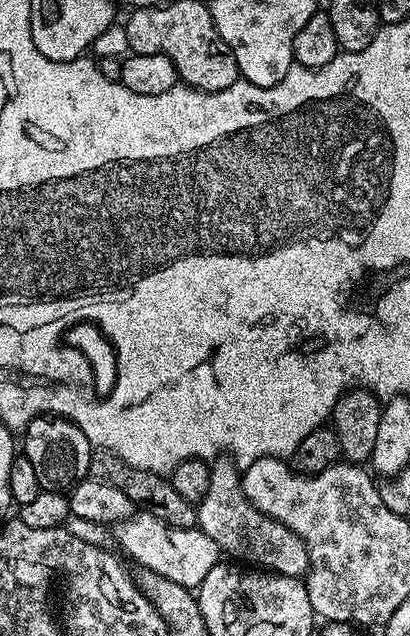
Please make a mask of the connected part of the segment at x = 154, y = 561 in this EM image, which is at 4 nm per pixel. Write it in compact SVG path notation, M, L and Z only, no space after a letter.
M134 512L124 522L114 526L114 538L124 545L124 550L132 558L140 561L141 567L158 572L158 576L166 576L166 580L174 580L174 584L182 584L189 588L199 587L214 568L222 562L222 552L206 532L198 528L174 528L158 516L143 512Z

